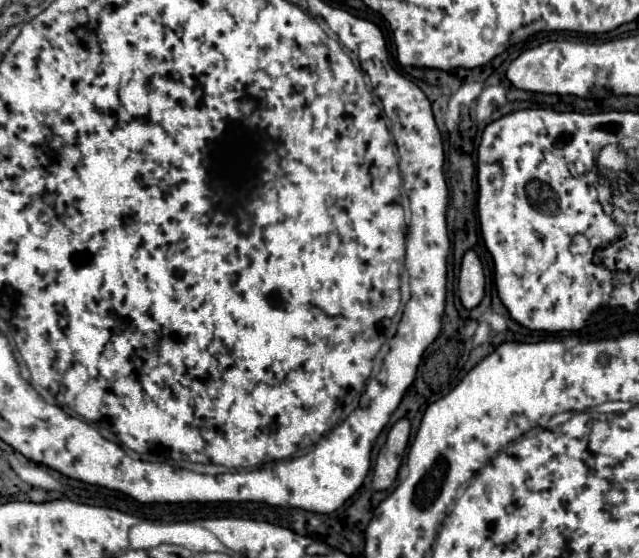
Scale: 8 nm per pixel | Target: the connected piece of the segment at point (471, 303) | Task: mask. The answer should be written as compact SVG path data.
M467 251L461 263L461 277L459 277L459 299L465 309L473 309L483 299L483 267L479 257L473 251Z

